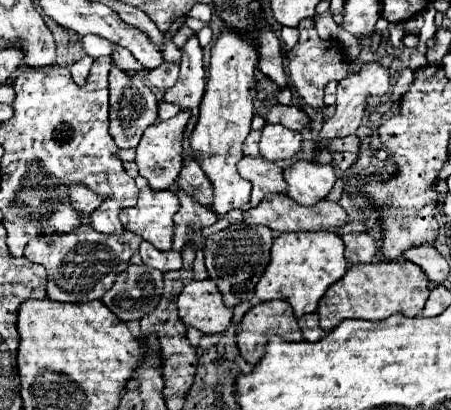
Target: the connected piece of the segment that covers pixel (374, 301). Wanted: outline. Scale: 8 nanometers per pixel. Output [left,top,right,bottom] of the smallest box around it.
[317,259,429,331]

